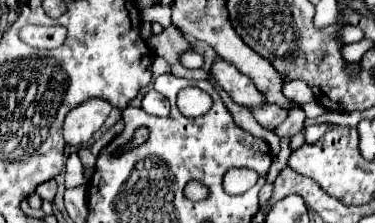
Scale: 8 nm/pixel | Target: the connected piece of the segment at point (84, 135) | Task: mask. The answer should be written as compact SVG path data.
M83 101L83 105L77 105L75 109L71 109L63 127L65 143L81 145L89 141L93 133L101 129L109 113L111 113L111 105L107 105L105 101Z

